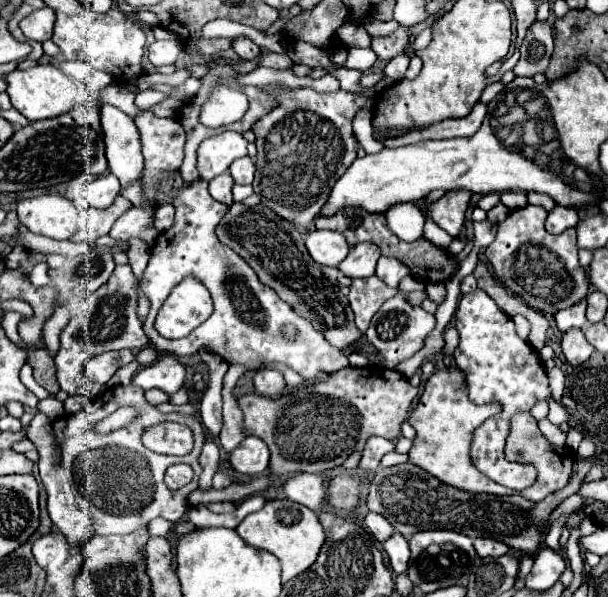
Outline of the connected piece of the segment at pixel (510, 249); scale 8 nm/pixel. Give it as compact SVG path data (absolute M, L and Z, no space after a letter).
M536 205L512 211L506 221L498 225L498 235L486 249L486 259L492 263L496 277L506 289L520 295L532 309L544 315L554 315L560 309L580 303L588 293L588 281L578 267L576 229L552 235L544 229L546 217L548 213Z

